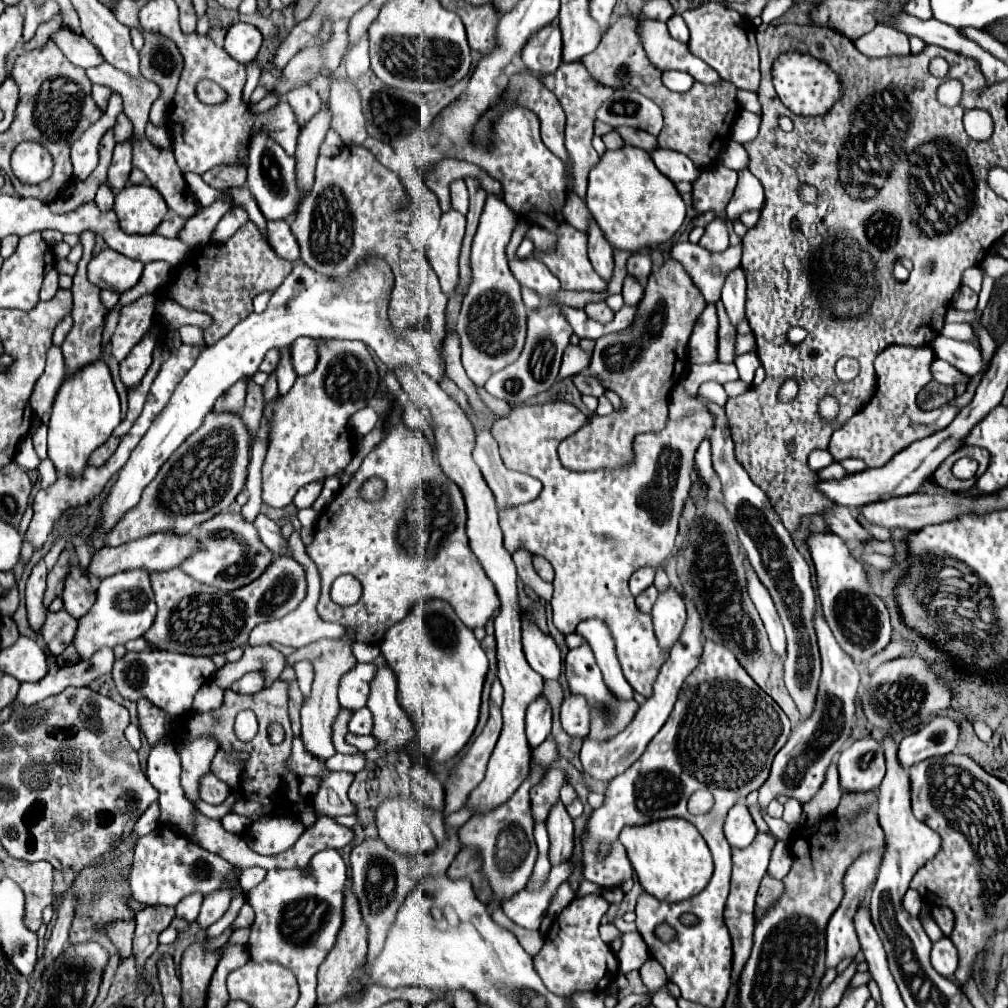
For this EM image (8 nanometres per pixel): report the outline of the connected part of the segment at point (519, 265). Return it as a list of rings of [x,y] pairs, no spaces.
[[[535,256],[515,258],[509,262],[509,268],[511,268],[513,276],[519,280],[519,284],[535,290],[543,298],[549,298],[551,294],[555,294],[561,288],[557,276],[551,274],[551,270]]]

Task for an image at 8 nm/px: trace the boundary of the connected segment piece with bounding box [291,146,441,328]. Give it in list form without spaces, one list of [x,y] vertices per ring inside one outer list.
[[[343,146],[343,150],[333,158],[319,156],[315,170],[315,184],[311,192],[305,196],[305,200],[299,204],[299,210],[301,212],[295,214],[295,220],[291,224],[291,232],[295,234],[301,246],[301,260],[307,266],[313,266],[313,270],[321,270],[321,274],[341,276],[349,274],[357,266],[357,262],[365,258],[369,252],[385,258],[395,274],[395,286],[389,302],[389,318],[395,328],[415,328],[417,320],[429,310],[425,265],[430,263],[425,254],[430,239],[439,230],[439,218],[441,218],[439,206],[429,208],[413,200],[407,194],[405,186],[401,184],[399,176],[387,170],[383,164],[379,164],[367,148]]]

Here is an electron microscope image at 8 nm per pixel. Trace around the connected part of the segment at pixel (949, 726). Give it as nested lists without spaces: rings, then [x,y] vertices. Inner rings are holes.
[[[935,716],[917,732],[905,736],[899,744],[899,762],[909,768],[925,758],[953,752],[959,740],[959,724],[949,716]]]

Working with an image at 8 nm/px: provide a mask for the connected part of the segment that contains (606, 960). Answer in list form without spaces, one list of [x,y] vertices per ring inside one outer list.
[[[600,894],[575,898],[551,924],[545,934],[543,948],[533,956],[533,964],[543,984],[557,996],[567,998],[575,990],[605,990],[617,970],[617,958],[611,946],[599,936],[599,922],[609,908]]]

